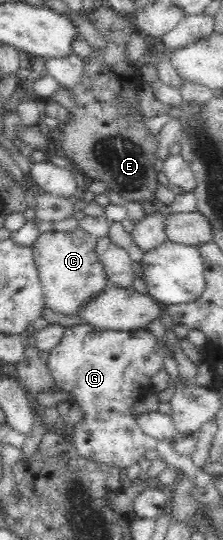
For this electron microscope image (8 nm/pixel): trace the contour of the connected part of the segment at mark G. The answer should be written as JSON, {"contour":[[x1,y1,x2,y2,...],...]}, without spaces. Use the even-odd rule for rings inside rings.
{"contour":[[82,323,64,327,62,339,49,352,47,363,55,389,64,391,82,410,82,421,69,429,72,443,82,457,100,464,122,468,138,462,147,451,156,450,157,441,146,435,133,414,133,403,153,391,152,377,164,367,163,351,157,337,146,328,130,331,101,330]]}

